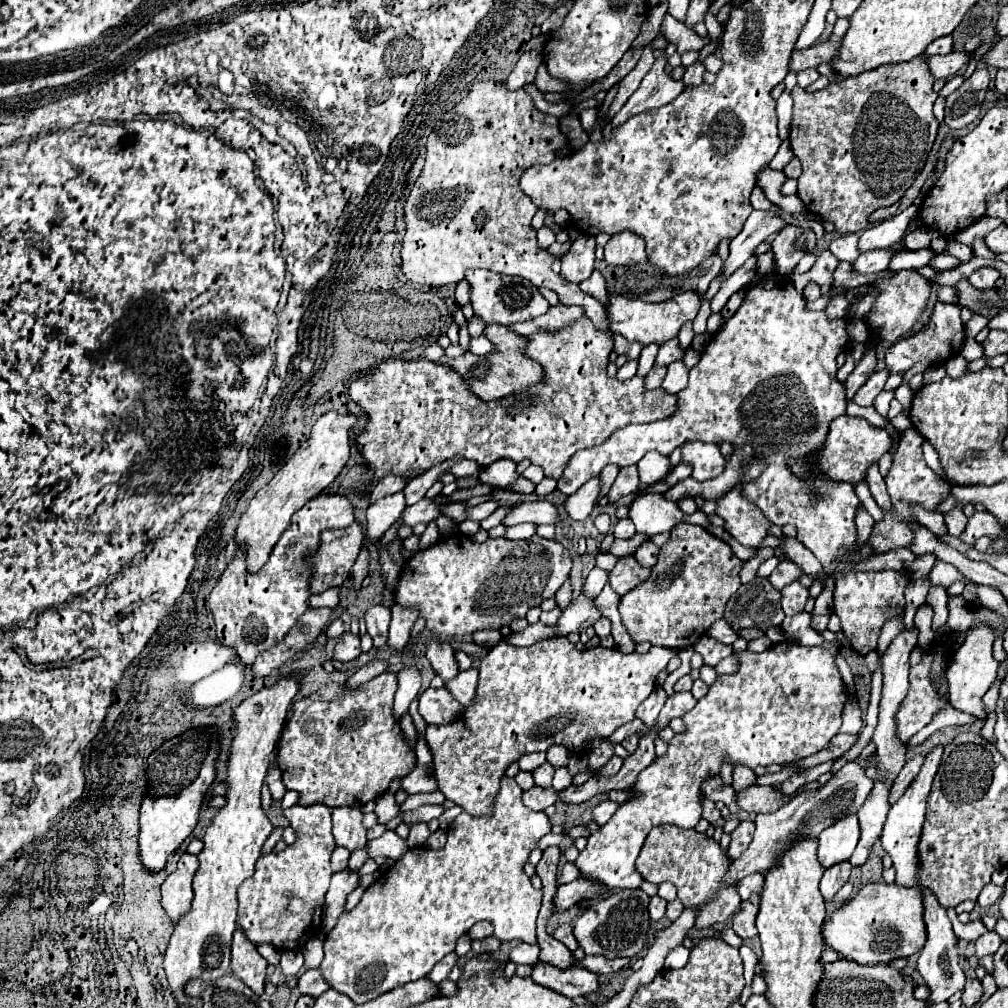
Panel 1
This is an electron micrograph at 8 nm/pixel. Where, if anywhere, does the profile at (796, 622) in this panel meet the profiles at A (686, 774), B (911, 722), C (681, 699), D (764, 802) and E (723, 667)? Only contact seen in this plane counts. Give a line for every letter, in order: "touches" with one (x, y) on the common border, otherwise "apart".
A: touches (801, 643)
B: apart
C: apart
D: apart
E: apart

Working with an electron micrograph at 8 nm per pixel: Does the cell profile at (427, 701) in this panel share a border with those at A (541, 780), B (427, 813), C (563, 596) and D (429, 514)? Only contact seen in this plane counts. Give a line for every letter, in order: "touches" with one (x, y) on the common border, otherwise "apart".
A: apart
B: apart
C: apart
D: apart

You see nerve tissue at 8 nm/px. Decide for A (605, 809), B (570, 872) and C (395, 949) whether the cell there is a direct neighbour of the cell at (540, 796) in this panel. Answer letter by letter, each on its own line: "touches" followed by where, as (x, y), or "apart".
A: apart
B: apart
C: touches (529, 807)

